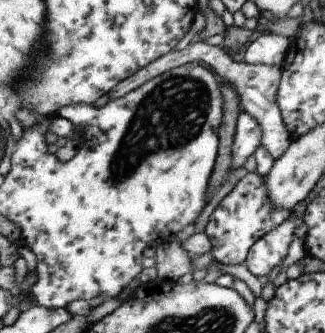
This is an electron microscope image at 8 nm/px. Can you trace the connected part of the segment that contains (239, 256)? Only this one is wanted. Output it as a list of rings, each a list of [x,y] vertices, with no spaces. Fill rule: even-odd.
[[[248,172],[211,211],[204,226],[210,244],[210,252],[219,264],[243,264],[247,251],[260,236],[290,218],[287,209],[278,209],[268,203],[264,187],[265,176]]]

